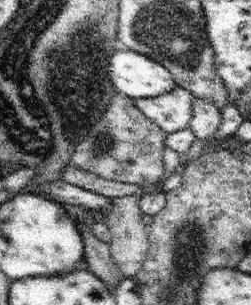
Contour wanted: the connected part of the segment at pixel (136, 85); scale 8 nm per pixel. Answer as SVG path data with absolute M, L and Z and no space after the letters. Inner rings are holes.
M128 49L116 51L110 57L108 73L116 91L134 99L164 95L176 85L166 67L144 54Z

